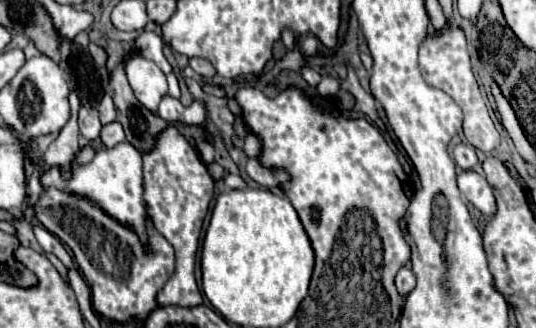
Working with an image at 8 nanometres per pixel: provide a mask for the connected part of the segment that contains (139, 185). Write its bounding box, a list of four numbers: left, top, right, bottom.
[39,142,149,242]

